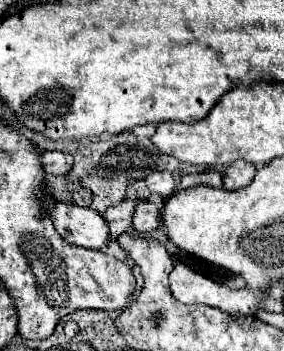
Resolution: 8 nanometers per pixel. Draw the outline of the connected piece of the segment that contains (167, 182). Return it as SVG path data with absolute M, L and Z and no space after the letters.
M166 170L148 174L148 176L144 178L144 182L146 182L146 186L148 186L148 190L150 190L152 194L158 194L158 196L162 196L162 198L168 198L168 196L172 194L174 186L176 186L174 176L172 176L170 172L166 172Z

